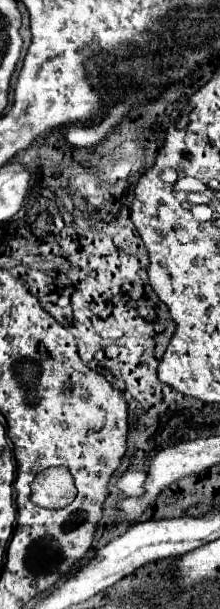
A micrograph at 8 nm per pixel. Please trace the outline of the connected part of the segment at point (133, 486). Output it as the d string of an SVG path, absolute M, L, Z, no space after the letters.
M127 470L127 472L117 480L115 486L117 486L125 496L139 496L139 494L143 494L143 482L145 482L145 472Z

